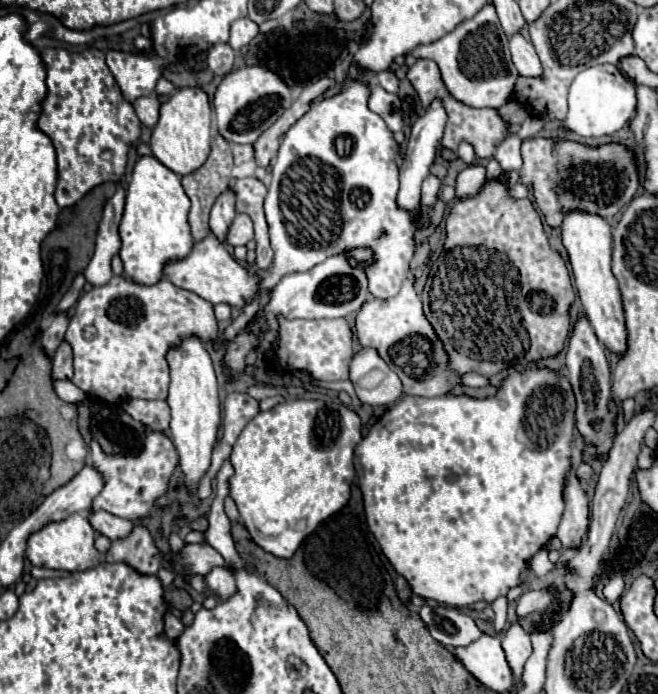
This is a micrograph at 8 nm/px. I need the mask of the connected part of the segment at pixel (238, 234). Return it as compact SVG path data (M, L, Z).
M236 214L232 226L230 226L230 232L228 232L228 238L226 238L226 244L230 246L240 246L240 244L246 244L254 238L254 230L252 230L252 220L248 214Z

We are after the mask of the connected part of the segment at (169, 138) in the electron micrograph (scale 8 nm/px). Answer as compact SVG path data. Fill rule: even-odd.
M180 88L160 108L160 120L152 130L150 148L158 162L178 176L202 168L212 146L212 108L202 88Z

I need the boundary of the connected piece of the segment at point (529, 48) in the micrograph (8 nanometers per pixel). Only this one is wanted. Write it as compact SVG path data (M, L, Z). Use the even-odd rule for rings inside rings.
M522 34L510 36L508 42L510 42L510 52L512 52L512 62L518 68L518 72L522 76L540 76L542 66L532 42L528 42Z

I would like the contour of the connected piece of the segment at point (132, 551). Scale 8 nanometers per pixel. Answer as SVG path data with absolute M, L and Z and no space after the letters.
M136 524L128 538L112 542L106 560L124 562L132 566L138 574L150 574L150 576L156 576L160 568L160 552L142 524Z

